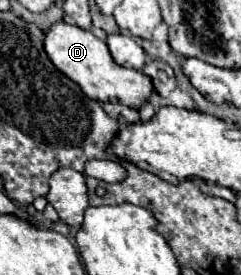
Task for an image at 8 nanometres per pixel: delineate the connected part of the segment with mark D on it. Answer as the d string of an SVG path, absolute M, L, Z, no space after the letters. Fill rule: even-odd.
M65 21L53 23L53 27L49 31L45 31L43 47L45 47L45 53L49 55L51 63L61 73L65 73L69 79L73 79L89 99L97 99L101 103L105 103L105 101L123 103L123 105L137 109L153 93L151 79L147 75L143 75L141 71L117 65L109 53L107 43L97 39L89 29L81 29L77 25L69 25Z

